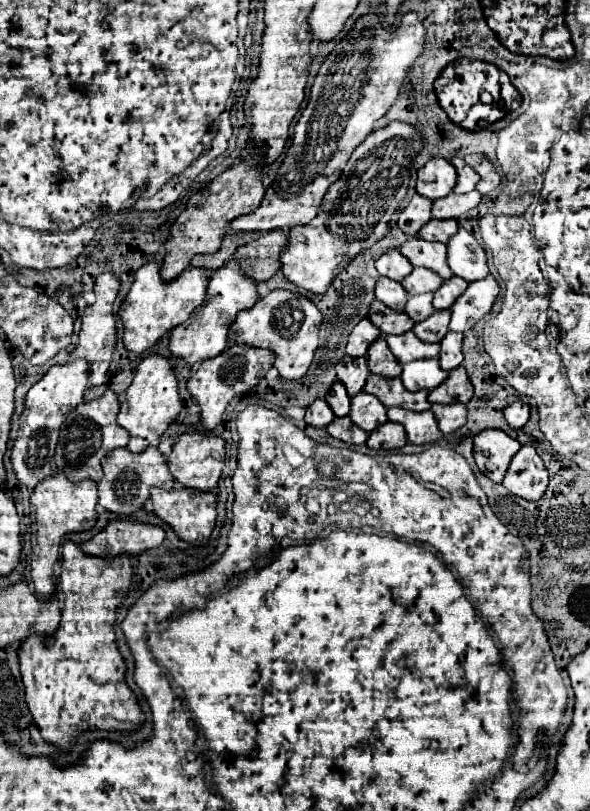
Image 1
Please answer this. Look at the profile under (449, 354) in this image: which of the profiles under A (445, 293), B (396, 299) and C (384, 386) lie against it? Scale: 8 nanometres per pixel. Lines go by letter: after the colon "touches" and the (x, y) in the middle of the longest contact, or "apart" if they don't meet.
A: apart
B: apart
C: apart

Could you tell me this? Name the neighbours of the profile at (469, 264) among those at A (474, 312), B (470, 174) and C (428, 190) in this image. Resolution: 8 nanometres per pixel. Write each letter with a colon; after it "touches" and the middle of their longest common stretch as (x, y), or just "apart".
A: touches (478, 280)
B: apart
C: apart

